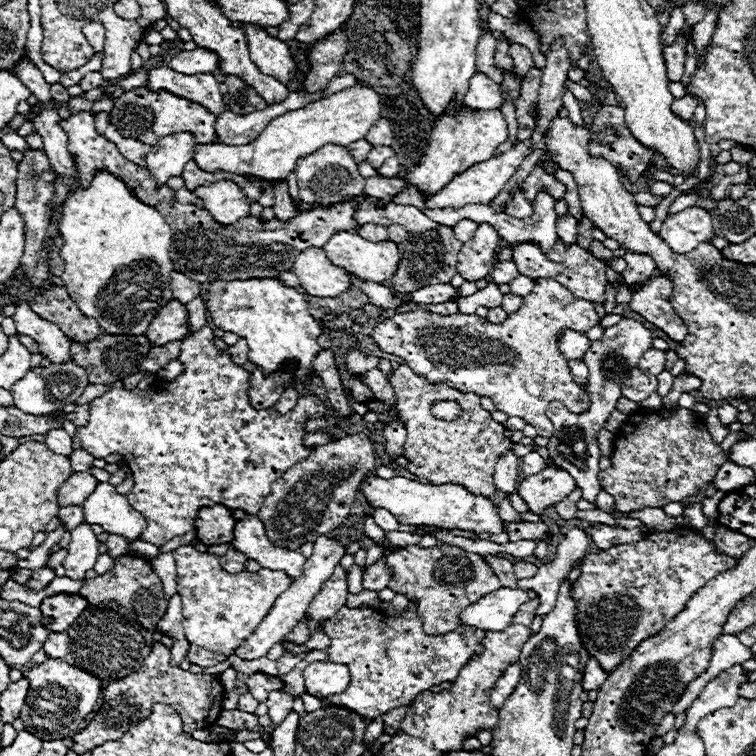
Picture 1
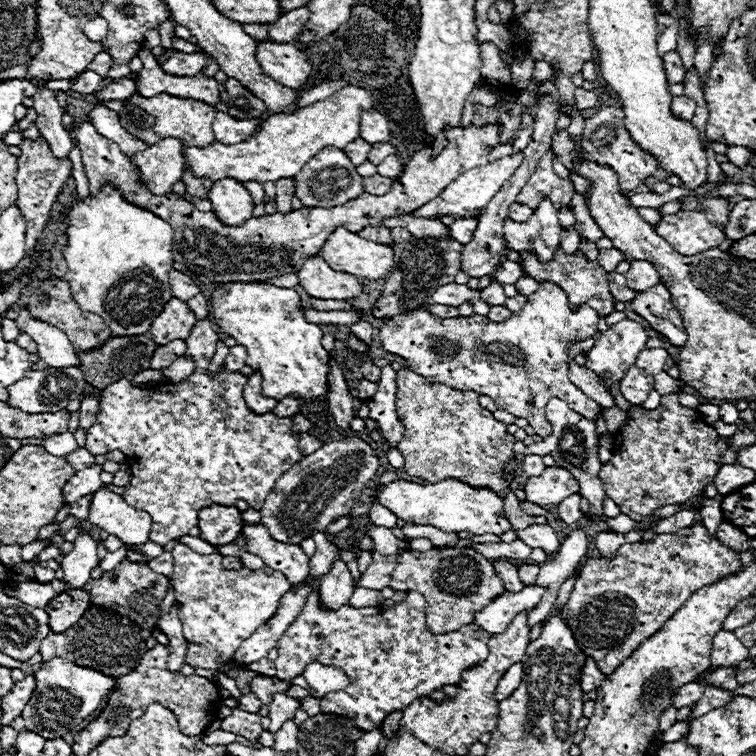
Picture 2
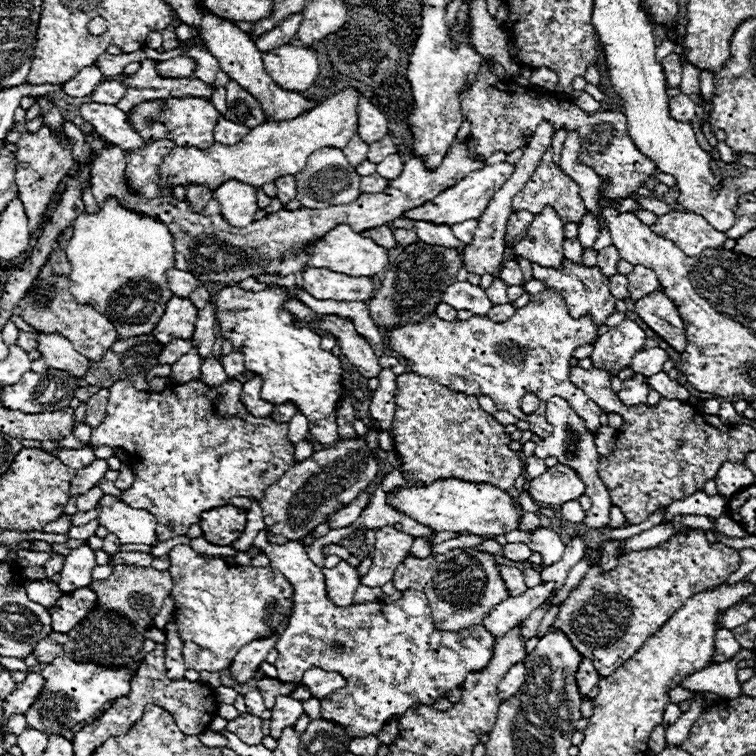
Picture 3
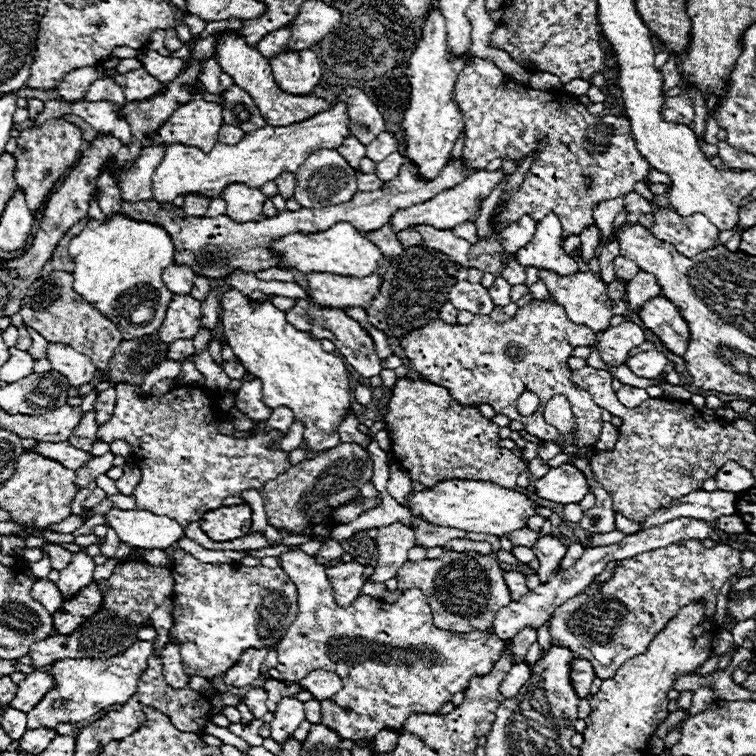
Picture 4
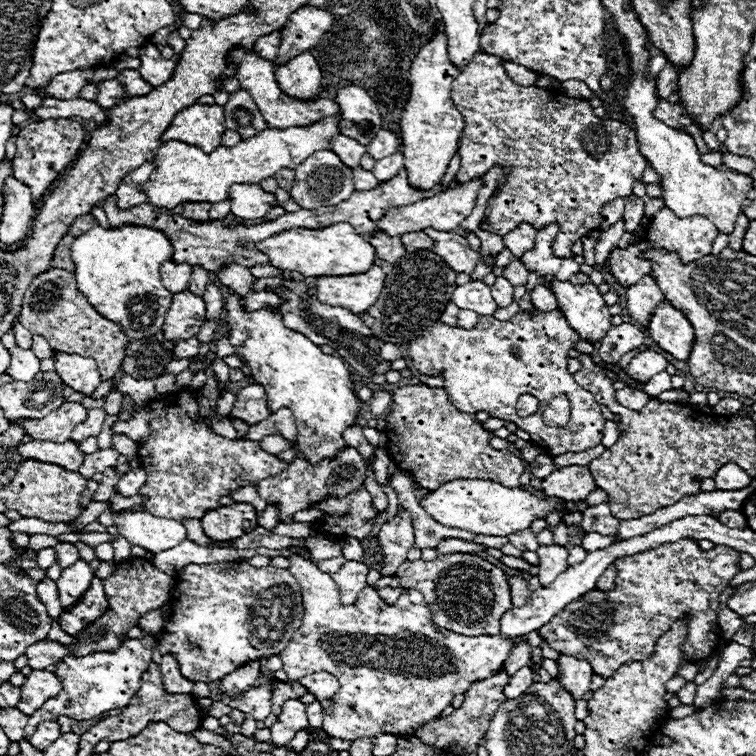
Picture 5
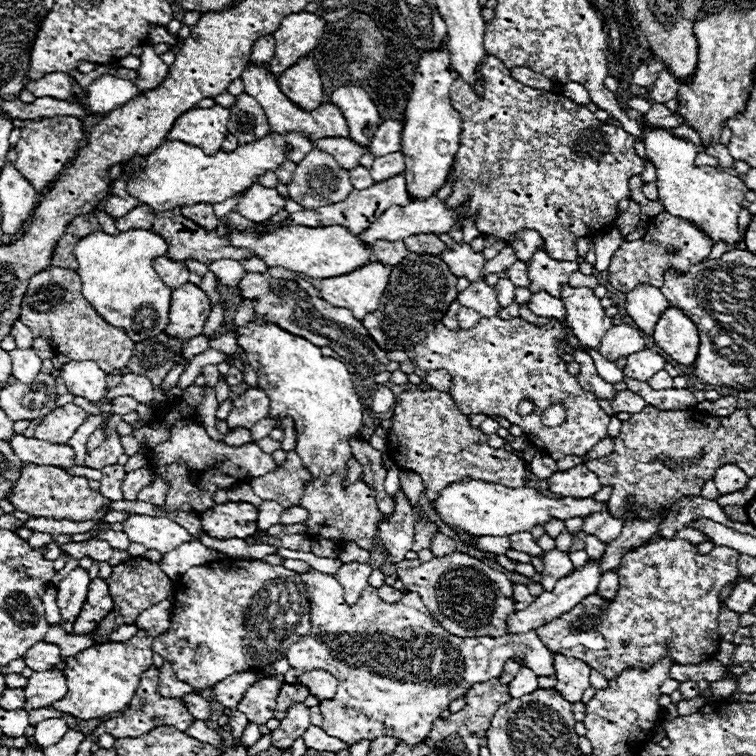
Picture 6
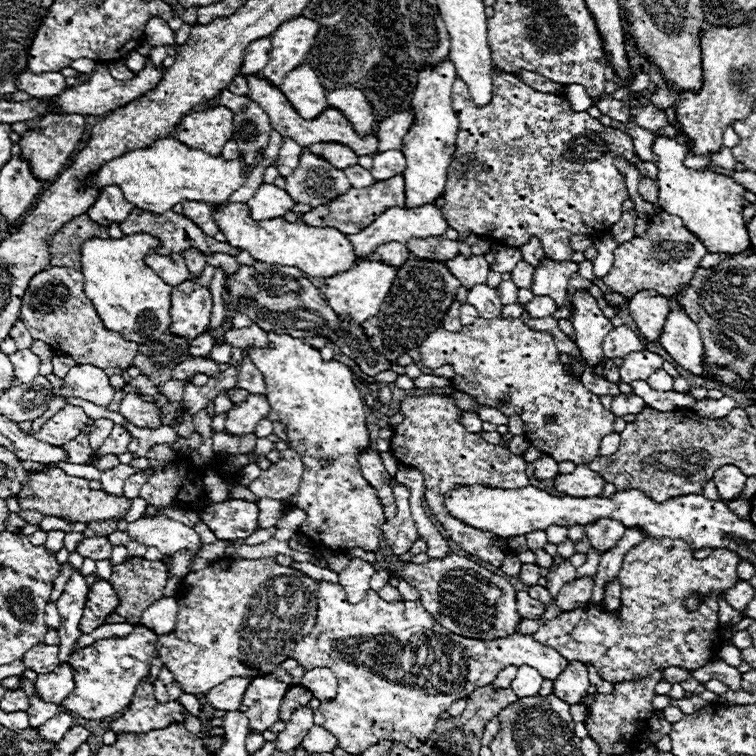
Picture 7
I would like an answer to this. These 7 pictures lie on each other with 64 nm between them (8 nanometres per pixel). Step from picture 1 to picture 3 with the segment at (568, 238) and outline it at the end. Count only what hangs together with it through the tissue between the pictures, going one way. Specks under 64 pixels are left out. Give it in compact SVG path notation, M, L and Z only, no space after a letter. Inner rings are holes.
M566 240L564 242L564 256L576 264L582 264L582 244L578 240Z

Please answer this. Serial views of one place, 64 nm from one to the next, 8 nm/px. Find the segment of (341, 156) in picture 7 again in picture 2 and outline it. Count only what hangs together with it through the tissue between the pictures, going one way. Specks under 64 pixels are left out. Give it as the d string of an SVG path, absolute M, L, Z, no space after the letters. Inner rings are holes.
M356 138L354 142L350 142L346 148L344 148L344 152L348 154L348 158L350 158L350 162L354 164L354 166L360 166L362 162L366 162L368 158L368 152L370 152L370 144L368 142L364 142L362 138Z

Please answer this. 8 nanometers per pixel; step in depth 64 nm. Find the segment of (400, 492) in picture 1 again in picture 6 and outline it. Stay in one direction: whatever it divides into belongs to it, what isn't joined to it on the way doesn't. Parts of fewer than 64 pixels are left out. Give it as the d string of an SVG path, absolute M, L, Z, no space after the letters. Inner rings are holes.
M480 480L470 482L454 482L444 492L440 492L438 500L432 504L438 516L448 526L460 526L476 536L510 536L516 532L530 532L538 524L548 524L552 518L562 522L570 518L588 518L596 512L610 512L606 502L596 502L594 498L546 498L536 488L506 488L500 484L488 484Z

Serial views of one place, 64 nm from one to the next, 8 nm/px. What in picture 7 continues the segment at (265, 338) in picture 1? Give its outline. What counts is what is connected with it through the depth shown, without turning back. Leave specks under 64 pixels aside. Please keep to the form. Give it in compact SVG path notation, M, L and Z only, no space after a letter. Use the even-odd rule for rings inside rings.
M268 332L268 340L274 344L272 348L248 350L250 360L258 366L258 370L264 376L266 398L272 408L266 418L270 422L282 422L286 426L290 450L294 450L306 466L298 492L282 506L306 512L306 520L300 526L300 532L312 544L322 544L332 552L348 552L354 548L362 548L364 552L376 552L384 536L382 524L386 522L386 518L384 518L384 506L380 504L376 490L368 484L358 466L358 456L370 450L370 434L366 428L366 406L354 384L354 374L336 360L324 362L320 358L320 352L302 342L300 338Z

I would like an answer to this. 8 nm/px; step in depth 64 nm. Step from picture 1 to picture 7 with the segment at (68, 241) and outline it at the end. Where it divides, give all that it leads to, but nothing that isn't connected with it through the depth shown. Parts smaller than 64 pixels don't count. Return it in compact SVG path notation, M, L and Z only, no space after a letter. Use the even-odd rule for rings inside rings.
M132 234L132 236L118 238L118 240L94 238L94 240L86 240L82 244L82 272L84 272L86 296L92 300L102 324L108 330L120 332L124 336L124 340L130 340L136 344L148 344L148 340L158 340L170 328L168 308L170 308L172 286L168 286L154 270L150 270L142 262L142 258L146 254L152 254L156 246L158 246L158 240L148 234Z

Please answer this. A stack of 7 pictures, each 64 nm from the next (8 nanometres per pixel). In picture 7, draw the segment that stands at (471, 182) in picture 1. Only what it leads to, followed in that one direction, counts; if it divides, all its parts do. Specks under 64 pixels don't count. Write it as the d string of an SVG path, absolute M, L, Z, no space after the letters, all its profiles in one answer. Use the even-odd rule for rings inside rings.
M428 204L424 208L390 208L388 212L380 214L368 228L364 228L358 234L350 234L348 240L354 246L354 252L358 258L368 258L372 252L376 252L378 246L388 244L388 242L400 242L406 244L410 238L430 238L430 236L442 236L444 230L448 228L446 220L442 218L442 210L436 208L436 204Z

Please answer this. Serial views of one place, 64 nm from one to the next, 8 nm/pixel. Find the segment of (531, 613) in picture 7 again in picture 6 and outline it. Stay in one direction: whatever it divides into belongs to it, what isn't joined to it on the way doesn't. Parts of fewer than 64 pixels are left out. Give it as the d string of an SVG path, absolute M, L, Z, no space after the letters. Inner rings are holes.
M524 584L514 586L514 600L516 600L516 610L524 610L534 602L534 598L530 596L530 592Z

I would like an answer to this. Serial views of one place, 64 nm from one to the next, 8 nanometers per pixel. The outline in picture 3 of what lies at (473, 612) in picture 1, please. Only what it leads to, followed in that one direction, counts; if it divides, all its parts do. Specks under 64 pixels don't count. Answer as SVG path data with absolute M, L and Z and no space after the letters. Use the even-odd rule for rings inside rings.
M546 582L534 588L528 588L524 594L516 598L510 596L508 600L504 600L504 604L498 604L490 612L490 616L486 616L484 628L488 628L488 632L492 632L494 636L502 638L512 628L520 626L538 606L542 606L550 598L552 592L554 592L554 584Z

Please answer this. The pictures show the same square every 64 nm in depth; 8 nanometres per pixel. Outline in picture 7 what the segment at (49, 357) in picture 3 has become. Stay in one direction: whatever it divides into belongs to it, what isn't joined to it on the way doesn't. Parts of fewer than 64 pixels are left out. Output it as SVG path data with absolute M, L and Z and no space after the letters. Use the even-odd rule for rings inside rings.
M90 364L72 368L64 378L64 382L66 382L64 388L52 389L53 396L74 396L104 408L108 408L108 404L114 398L114 388L110 386L104 370Z

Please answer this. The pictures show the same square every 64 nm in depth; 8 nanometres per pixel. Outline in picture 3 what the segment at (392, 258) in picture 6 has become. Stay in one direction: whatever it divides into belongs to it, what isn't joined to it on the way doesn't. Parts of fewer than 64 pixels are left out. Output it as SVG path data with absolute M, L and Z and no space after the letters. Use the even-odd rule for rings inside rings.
M380 226L380 228L372 228L372 230L364 230L362 236L368 236L370 240L374 240L376 244L380 244L386 250L392 250L392 248L398 246L398 242L396 242L394 232L392 232L390 226Z

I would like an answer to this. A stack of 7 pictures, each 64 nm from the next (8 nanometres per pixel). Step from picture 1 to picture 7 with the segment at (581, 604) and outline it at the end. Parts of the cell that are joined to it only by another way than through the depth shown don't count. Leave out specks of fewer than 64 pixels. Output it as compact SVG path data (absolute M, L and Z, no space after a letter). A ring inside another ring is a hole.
M646 538L636 548L628 550L618 574L620 586L622 586L622 612L620 618L612 616L610 612L602 612L596 608L586 610L572 610L564 612L562 616L548 620L538 628L534 634L534 640L540 644L548 644L556 648L562 656L568 660L580 660L580 662L592 662L600 674L602 680L610 684L630 682L630 680L644 680L658 668L684 668L684 670L698 670L712 662L716 652L722 648L722 636L720 636L720 622L718 622L718 592L724 588L730 588L738 582L736 568L740 558L736 552L728 552L726 548L716 548L706 560L696 560L692 556L692 550L684 540L672 540L672 538ZM692 592L700 592L708 596L704 604L696 612L688 612L684 608L686 596Z

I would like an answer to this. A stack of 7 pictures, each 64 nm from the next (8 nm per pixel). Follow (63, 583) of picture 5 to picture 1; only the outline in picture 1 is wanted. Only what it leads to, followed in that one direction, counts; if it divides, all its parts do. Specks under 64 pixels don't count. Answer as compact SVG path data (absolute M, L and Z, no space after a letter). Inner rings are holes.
M84 522L72 530L68 556L62 564L66 568L66 576L72 580L86 580L86 572L94 568L98 556L96 534L90 530L90 524Z

